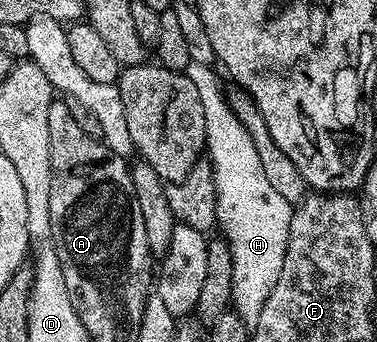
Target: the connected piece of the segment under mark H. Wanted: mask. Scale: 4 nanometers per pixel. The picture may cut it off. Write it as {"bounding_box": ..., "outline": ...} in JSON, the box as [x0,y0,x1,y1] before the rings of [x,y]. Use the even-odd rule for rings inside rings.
{"bounding_box":[186,62,292,324],"outline":[[[190,62],[186,68],[186,76],[193,80],[197,92],[201,96],[201,104],[205,108],[205,132],[207,133],[206,153],[215,171],[215,195],[217,196],[217,226],[222,237],[226,238],[233,252],[233,292],[231,306],[235,313],[242,316],[248,324],[253,324],[261,316],[261,308],[265,308],[265,300],[273,292],[277,284],[277,276],[281,276],[281,268],[287,251],[289,240],[289,224],[291,223],[292,203],[281,196],[269,184],[265,172],[261,169],[261,156],[257,156],[257,148],[241,120],[233,112],[225,97],[225,90],[219,87],[219,78],[215,70],[205,64]]]}

